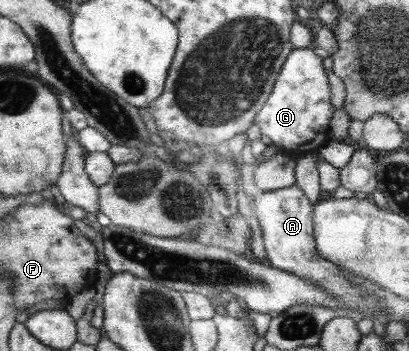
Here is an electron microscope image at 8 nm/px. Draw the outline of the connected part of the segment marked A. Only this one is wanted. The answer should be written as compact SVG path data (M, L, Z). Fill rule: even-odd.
M296 184L272 191L254 192L254 200L254 215L261 225L266 257L272 267L295 273L298 277L317 283L327 293L335 295L344 308L358 311L365 318L389 322L383 314L385 307L374 296L365 296L360 288L353 286L341 276L341 271L335 263L324 259L317 252L313 231L314 206Z

